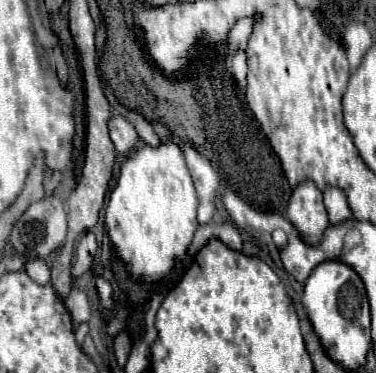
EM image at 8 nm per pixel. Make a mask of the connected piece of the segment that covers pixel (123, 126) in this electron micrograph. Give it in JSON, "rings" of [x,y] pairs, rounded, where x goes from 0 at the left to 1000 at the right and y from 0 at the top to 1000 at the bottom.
{"rings":[[[322,308],[295,314],[290,362],[316,416],[348,410],[370,378],[370,362],[359,362],[359,340],[348,340],[348,330],[338,330],[338,319]]]}

